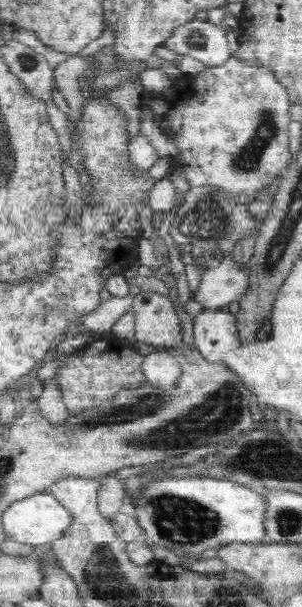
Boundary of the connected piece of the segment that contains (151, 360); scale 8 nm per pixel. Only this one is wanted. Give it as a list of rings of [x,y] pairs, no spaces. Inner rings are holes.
[[[156,351],[145,355],[141,363],[145,381],[153,390],[171,388],[182,374],[180,363],[167,351]]]

